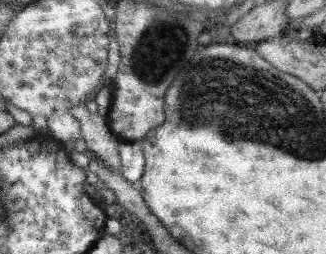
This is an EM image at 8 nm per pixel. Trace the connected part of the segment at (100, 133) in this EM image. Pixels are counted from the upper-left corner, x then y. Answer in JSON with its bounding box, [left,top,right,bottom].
[70,102,119,171]

